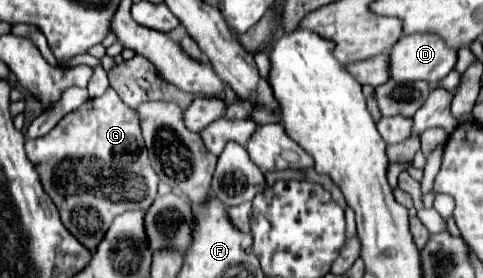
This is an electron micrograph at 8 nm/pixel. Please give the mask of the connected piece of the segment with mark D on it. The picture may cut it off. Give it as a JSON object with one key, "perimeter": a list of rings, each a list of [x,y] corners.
{"perimeter":[[[411,34],[411,36],[403,36],[393,46],[391,60],[393,60],[393,80],[397,82],[425,80],[429,84],[435,84],[455,68],[457,50],[447,46],[445,40],[437,34]]]}

